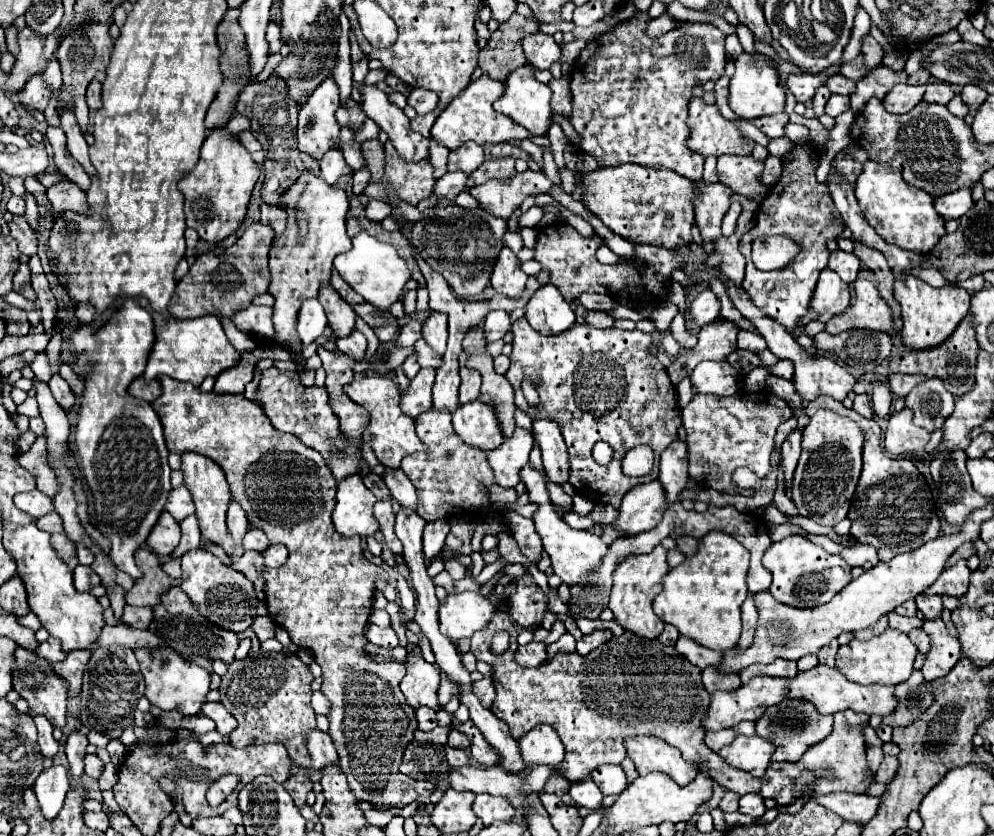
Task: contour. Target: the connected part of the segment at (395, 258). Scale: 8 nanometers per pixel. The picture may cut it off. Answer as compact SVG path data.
M360 231L358 235L354 235L352 251L338 255L334 261L334 269L356 293L360 293L368 303L372 303L382 311L386 311L392 303L398 301L398 295L402 293L406 281L410 279L410 269L406 261L396 253L396 249L390 243L378 241L366 231Z

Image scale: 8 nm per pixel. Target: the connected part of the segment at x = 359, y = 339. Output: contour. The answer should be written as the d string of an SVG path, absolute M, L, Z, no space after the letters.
M354 331L352 337L346 337L346 339L336 339L336 347L340 353L352 357L354 361L362 361L364 355L366 355L366 337L360 333L360 331Z

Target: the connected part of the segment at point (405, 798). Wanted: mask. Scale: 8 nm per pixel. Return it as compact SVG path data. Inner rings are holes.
M168 375L160 377L160 385L162 395L152 403L152 407L164 427L166 447L172 453L196 451L216 461L224 469L232 497L242 505L250 525L262 529L272 543L282 543L290 551L286 565L278 569L266 569L264 573L266 607L270 611L270 619L288 631L292 643L310 649L316 657L316 663L322 667L322 693L332 701L332 711L328 715L330 737L340 755L340 769L348 779L350 791L358 801L368 801L378 811L404 807L416 801L420 795L432 793L436 789L434 783L414 781L398 771L402 753L414 739L416 731L414 709L406 703L398 687L406 675L406 667L404 663L376 663L366 657L364 651L364 631L372 613L376 587L374 577L382 575L388 579L388 575L380 567L362 559L360 541L344 541L344 537L336 533L332 523L332 509L336 505L338 483L332 477L332 471L320 453L302 445L294 435L274 429L262 407L254 401L248 401L244 395L224 395L214 391L204 393L200 387L172 381Z

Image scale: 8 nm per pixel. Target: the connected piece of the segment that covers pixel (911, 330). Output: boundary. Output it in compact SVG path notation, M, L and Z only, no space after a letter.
M904 275L902 281L894 283L894 297L902 307L902 319L904 319L900 337L902 343L910 349L932 349L942 345L948 339L948 335L954 333L958 323L966 317L970 305L970 295L966 289L958 285L934 289L912 275Z

